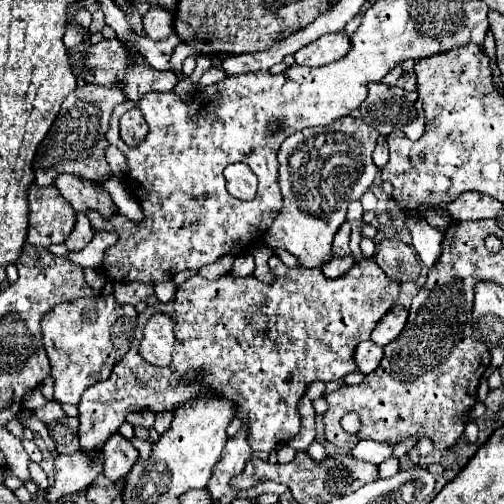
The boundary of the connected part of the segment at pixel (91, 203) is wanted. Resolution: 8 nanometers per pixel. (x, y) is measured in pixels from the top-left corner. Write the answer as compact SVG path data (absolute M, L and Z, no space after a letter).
M62 174L62 178L56 178L54 186L76 212L88 214L90 210L98 210L106 220L110 220L118 212L110 194L96 182L82 182L82 178L78 176Z

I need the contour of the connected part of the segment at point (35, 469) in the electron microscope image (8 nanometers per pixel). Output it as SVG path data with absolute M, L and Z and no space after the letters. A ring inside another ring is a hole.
M30 464L30 474L32 474L32 482L40 488L40 490L48 490L48 478L44 474L44 470L38 464Z

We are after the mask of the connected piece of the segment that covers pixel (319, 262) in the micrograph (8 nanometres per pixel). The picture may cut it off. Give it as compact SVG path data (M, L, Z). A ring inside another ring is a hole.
M354 116L288 136L278 152L284 204L266 232L266 244L288 250L300 268L324 268L334 256L332 240L340 224L346 222L348 204L360 200L378 174L372 162L378 136L372 126Z

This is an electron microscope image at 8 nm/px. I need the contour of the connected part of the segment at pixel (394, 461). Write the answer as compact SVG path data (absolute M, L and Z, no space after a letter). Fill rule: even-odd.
M388 458L378 466L379 477L382 479L389 478L396 474L399 468L400 462L398 462L398 458Z

